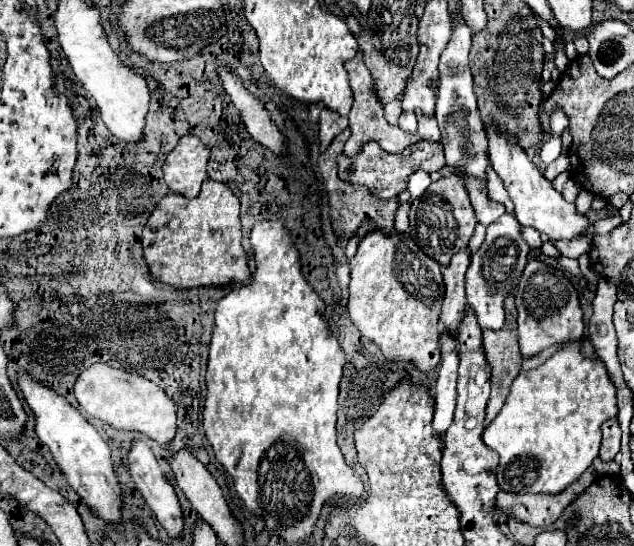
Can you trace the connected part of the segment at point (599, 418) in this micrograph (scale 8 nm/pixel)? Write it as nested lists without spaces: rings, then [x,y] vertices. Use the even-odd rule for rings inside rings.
[[[567,342],[547,362],[529,372],[521,372],[511,386],[511,392],[497,414],[485,428],[483,442],[499,452],[497,482],[501,490],[515,494],[557,494],[577,480],[597,458],[601,444],[601,424],[617,416],[617,388],[607,376],[603,362],[589,360],[579,352],[581,342]]]

